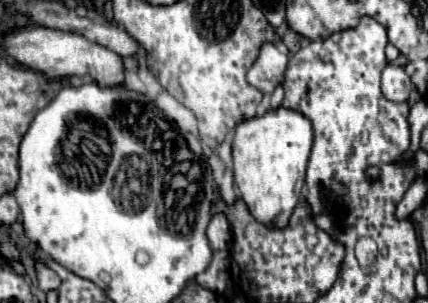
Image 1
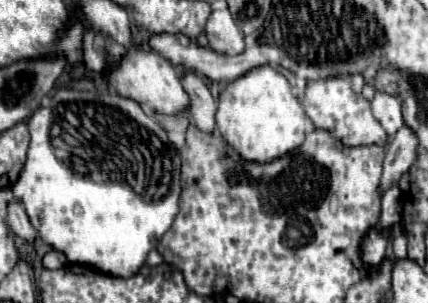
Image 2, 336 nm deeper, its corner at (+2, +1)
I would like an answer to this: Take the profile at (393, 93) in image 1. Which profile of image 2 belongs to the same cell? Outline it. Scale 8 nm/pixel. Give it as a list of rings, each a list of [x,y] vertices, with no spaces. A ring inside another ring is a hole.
[[[376,92],[374,100],[372,100],[372,112],[374,112],[374,118],[382,124],[382,128],[386,130],[386,134],[390,138],[404,126],[400,102],[398,102],[396,96]]]

